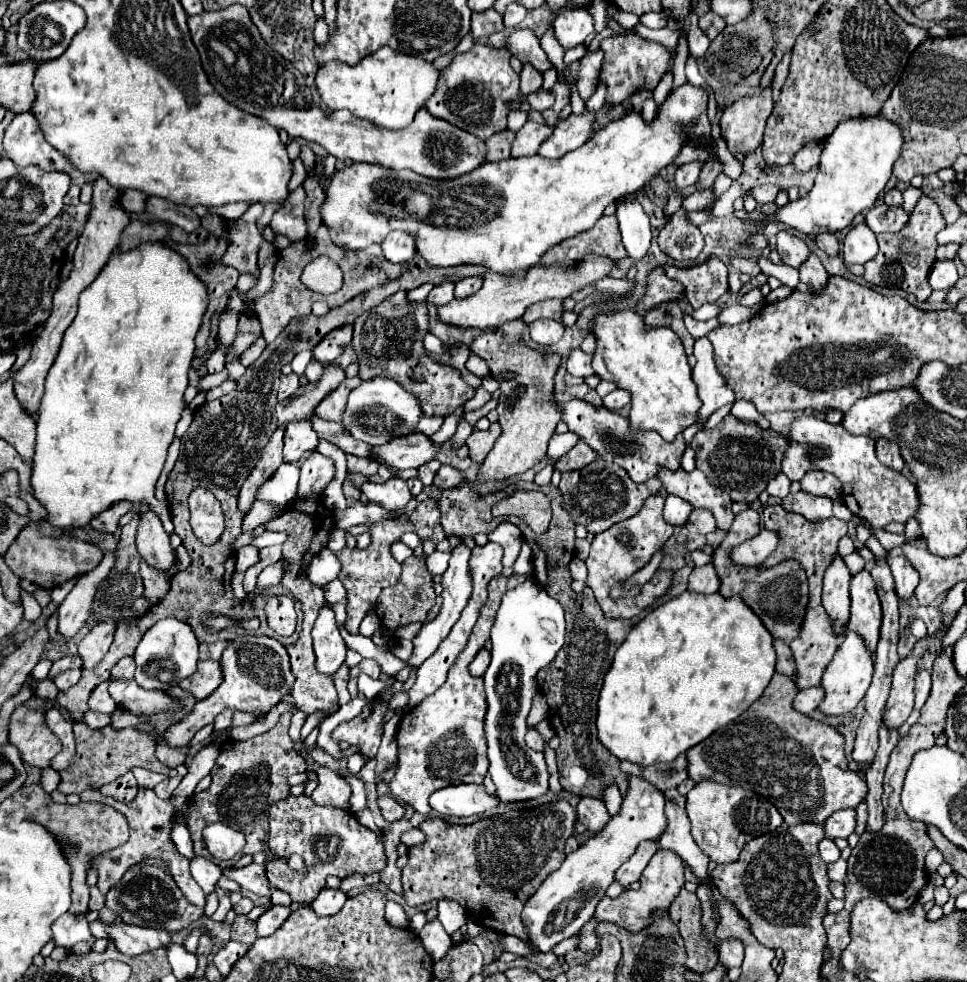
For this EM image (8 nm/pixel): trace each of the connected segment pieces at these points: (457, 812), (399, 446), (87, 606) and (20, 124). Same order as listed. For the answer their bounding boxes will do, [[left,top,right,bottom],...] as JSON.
[[429,785,499,817],[373,433,441,469],[59,551,117,637],[3,111,71,171]]

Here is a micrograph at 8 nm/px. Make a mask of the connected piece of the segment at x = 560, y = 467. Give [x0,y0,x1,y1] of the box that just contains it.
[555,441,597,473]

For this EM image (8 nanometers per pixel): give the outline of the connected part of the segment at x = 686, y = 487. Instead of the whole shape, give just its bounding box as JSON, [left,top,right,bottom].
[657,469,735,531]

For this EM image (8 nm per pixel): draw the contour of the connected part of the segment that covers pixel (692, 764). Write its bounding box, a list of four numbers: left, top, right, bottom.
[685,673,869,825]

